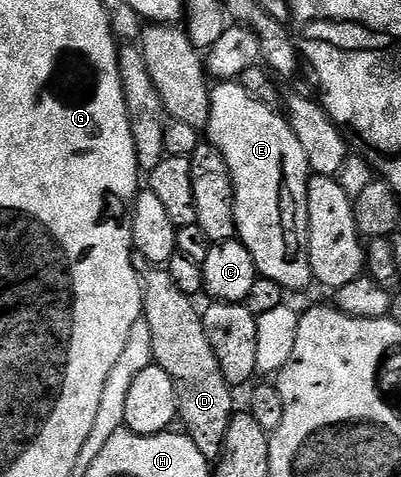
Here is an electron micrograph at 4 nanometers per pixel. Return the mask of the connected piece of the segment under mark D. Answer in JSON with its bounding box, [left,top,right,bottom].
[131,253,232,460]

